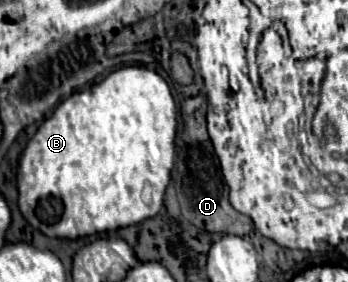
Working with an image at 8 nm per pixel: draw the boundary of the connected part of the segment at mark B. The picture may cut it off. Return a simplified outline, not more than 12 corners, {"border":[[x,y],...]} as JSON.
{"border":[[142,65],[62,101],[18,167],[34,229],[164,205],[176,103]]}

